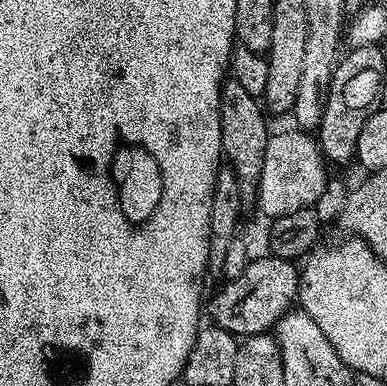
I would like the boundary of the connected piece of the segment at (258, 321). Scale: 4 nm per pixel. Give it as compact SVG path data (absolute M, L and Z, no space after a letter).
M265 256L259 260L251 260L250 265L240 274L240 278L229 281L214 296L214 301L209 301L208 308L214 311L217 327L225 328L236 338L245 338L247 336L260 336L269 333L277 325L281 316L286 315L295 307L298 299L298 290L300 287L300 268L295 261L281 260L279 256Z

